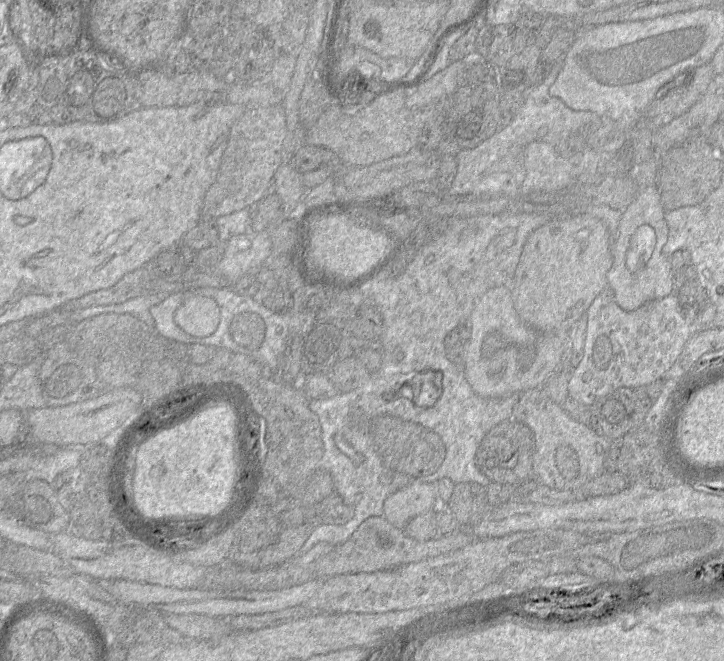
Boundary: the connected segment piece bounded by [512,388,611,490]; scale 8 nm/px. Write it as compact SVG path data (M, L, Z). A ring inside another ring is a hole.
M540 388L519 394L513 407L512 418L527 425L535 436L533 478L539 484L556 490L579 489L605 471L605 460L611 441L593 429L571 418L562 408L548 398Z

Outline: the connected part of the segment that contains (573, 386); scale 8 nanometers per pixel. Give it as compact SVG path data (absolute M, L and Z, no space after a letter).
M606 287L594 299L586 315L583 358L568 381L568 396L587 406L620 387L652 383L672 367L691 336L691 328L682 316L675 294L627 312L617 304L613 291Z

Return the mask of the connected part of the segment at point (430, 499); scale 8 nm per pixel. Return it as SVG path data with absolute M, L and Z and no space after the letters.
M414 483L385 499L383 517L394 527L403 530L412 518L435 510L439 505L435 483Z

